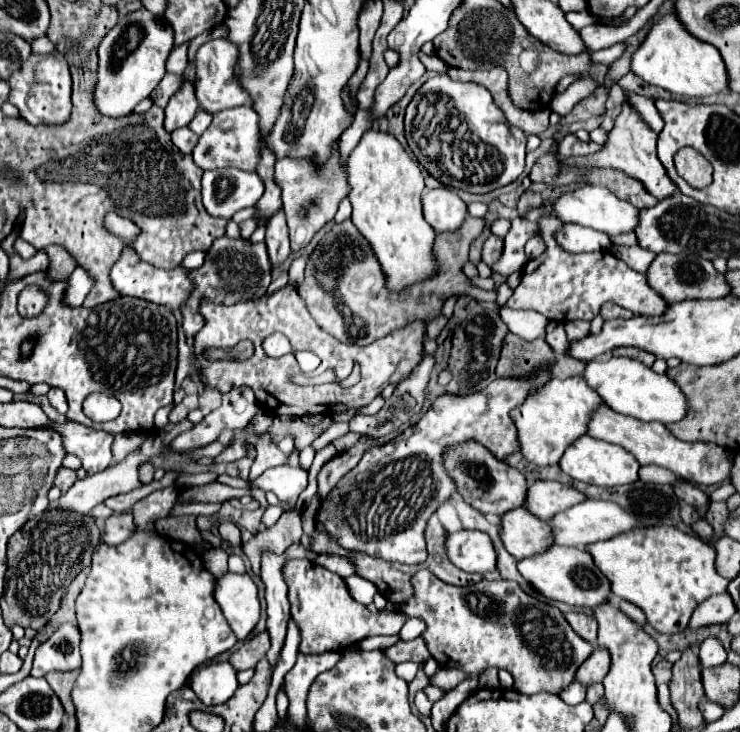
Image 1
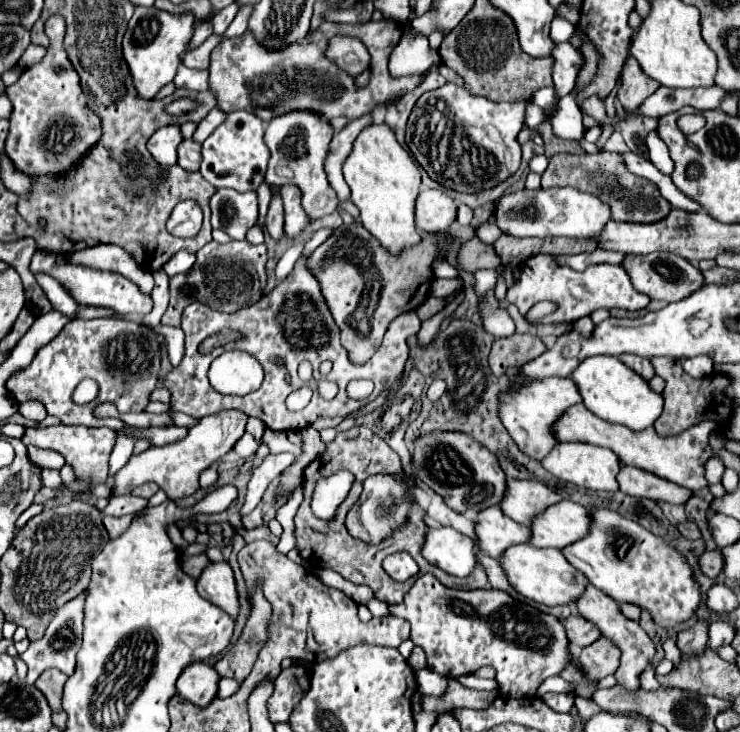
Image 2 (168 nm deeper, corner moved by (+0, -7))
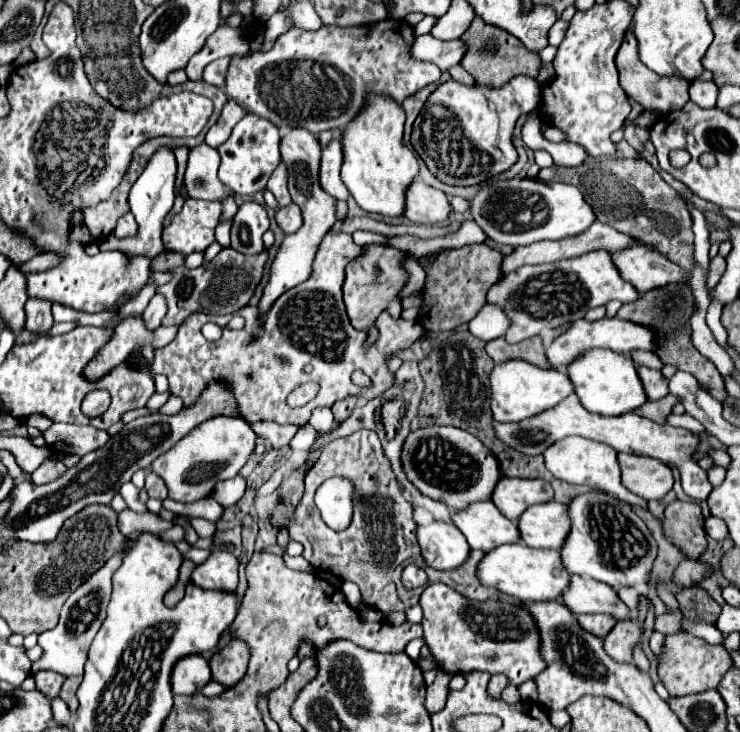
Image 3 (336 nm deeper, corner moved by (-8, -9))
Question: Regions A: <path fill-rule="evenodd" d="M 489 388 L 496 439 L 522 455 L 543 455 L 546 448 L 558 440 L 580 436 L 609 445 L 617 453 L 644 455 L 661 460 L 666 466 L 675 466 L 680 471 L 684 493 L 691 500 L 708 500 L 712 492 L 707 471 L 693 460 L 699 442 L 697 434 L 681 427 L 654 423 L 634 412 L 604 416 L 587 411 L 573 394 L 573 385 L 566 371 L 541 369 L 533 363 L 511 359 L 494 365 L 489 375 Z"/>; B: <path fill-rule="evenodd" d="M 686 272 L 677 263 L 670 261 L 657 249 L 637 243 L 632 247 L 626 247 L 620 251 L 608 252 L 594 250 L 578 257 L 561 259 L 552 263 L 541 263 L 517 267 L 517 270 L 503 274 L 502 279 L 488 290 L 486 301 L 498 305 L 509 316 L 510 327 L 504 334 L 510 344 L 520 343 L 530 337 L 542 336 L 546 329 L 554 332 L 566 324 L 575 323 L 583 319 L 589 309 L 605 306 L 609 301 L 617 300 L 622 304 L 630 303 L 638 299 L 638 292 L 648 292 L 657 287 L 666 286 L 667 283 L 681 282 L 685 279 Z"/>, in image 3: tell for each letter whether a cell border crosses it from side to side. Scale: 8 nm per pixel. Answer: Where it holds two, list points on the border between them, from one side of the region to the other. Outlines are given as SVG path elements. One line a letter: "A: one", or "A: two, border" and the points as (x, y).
A: two, border (572, 394), (568, 394), (548, 409), (532, 414), (520, 421), (494, 421)
B: two, border (611, 252), (610, 258), (613, 266), (637, 292)

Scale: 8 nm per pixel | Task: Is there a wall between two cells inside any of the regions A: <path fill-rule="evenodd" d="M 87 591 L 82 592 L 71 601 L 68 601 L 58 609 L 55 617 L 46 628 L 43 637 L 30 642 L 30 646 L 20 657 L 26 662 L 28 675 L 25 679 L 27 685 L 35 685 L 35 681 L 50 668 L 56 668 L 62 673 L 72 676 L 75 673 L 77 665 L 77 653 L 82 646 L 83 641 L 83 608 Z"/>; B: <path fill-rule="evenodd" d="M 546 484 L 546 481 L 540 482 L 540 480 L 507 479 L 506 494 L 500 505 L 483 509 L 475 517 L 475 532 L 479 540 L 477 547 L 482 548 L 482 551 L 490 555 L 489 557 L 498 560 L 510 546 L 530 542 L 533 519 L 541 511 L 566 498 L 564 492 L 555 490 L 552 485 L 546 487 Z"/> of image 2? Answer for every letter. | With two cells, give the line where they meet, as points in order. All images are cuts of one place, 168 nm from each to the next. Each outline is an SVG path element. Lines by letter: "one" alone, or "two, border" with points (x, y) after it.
A: one
B: two, border (499, 506), (507, 516), (529, 527)

